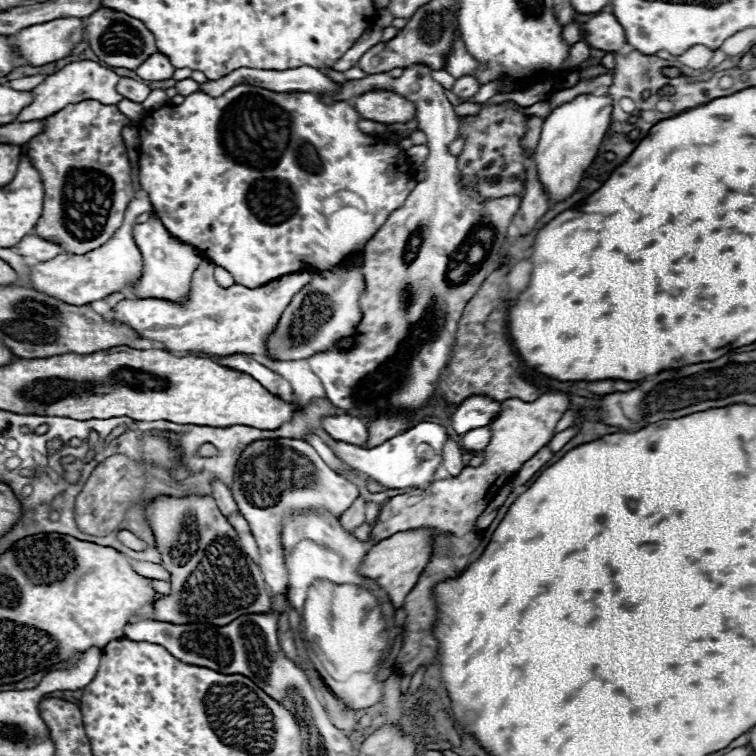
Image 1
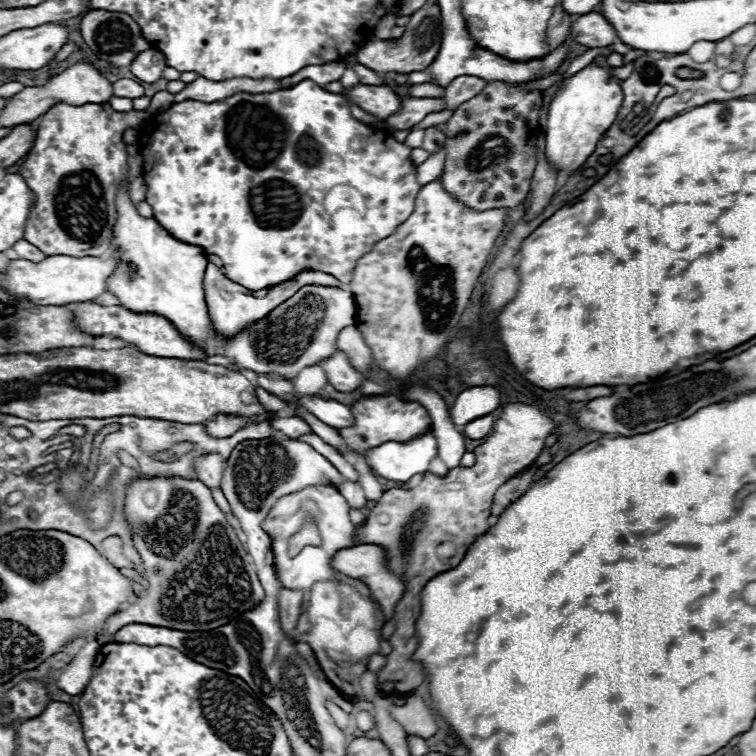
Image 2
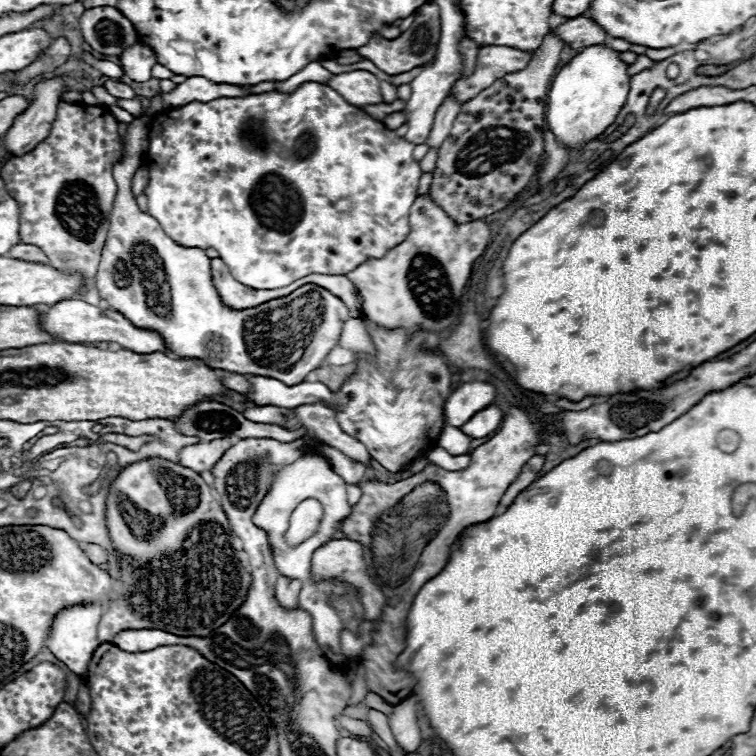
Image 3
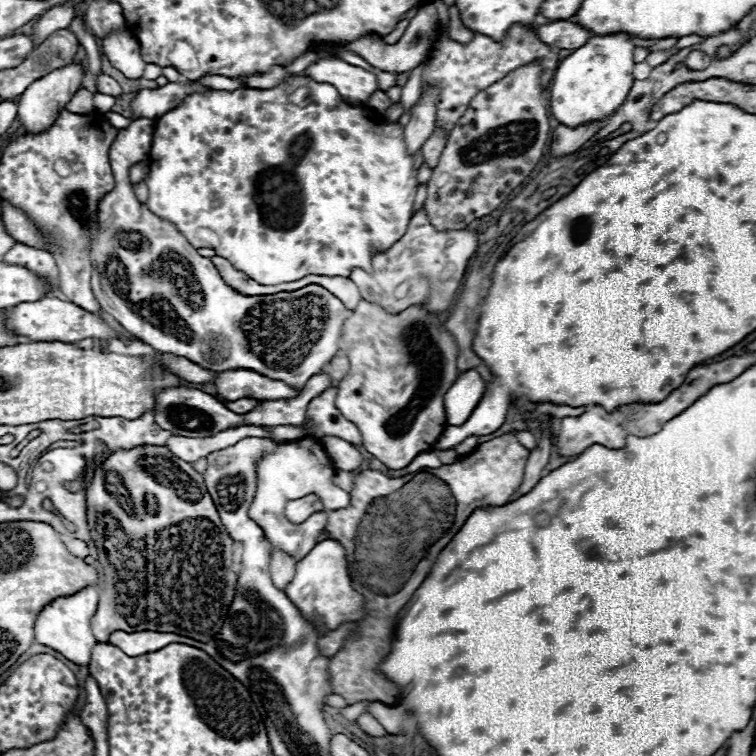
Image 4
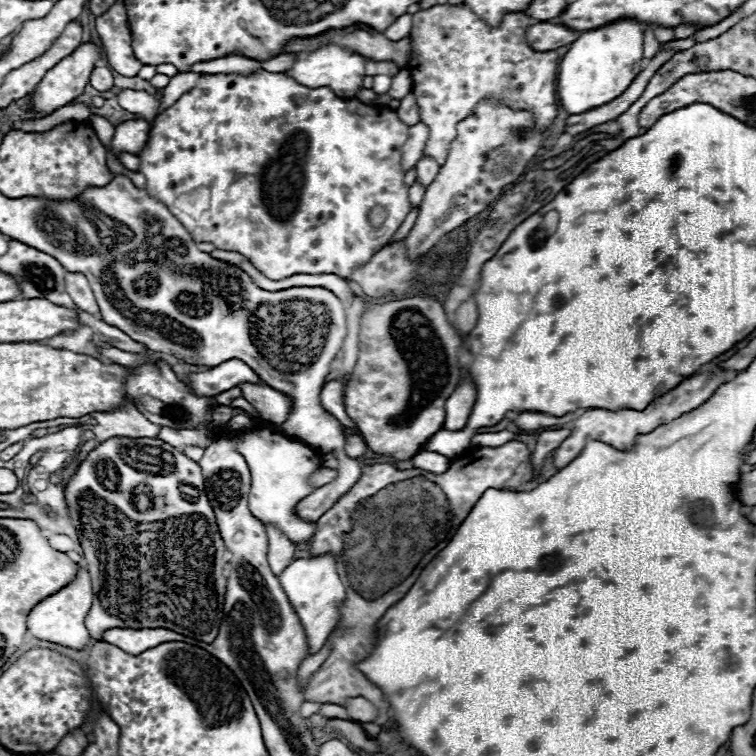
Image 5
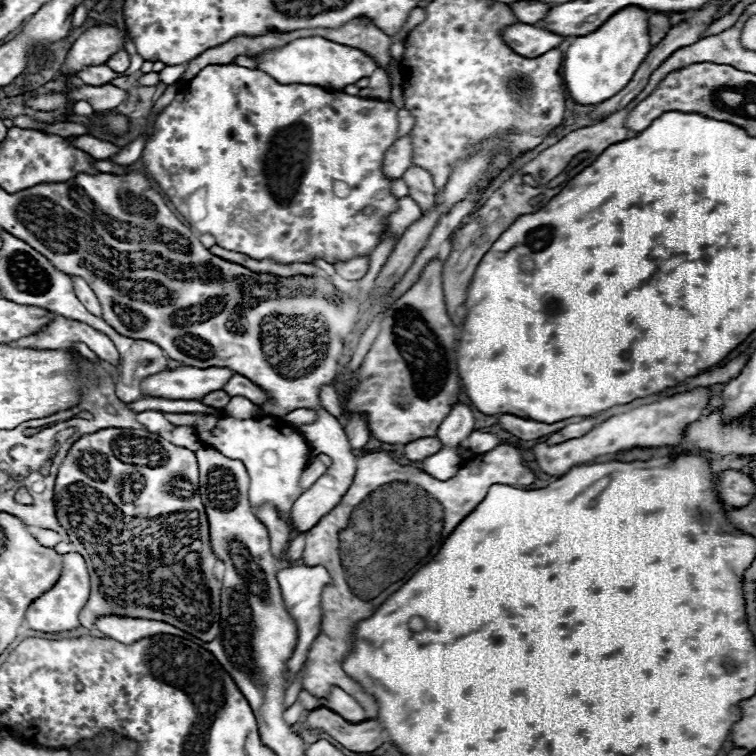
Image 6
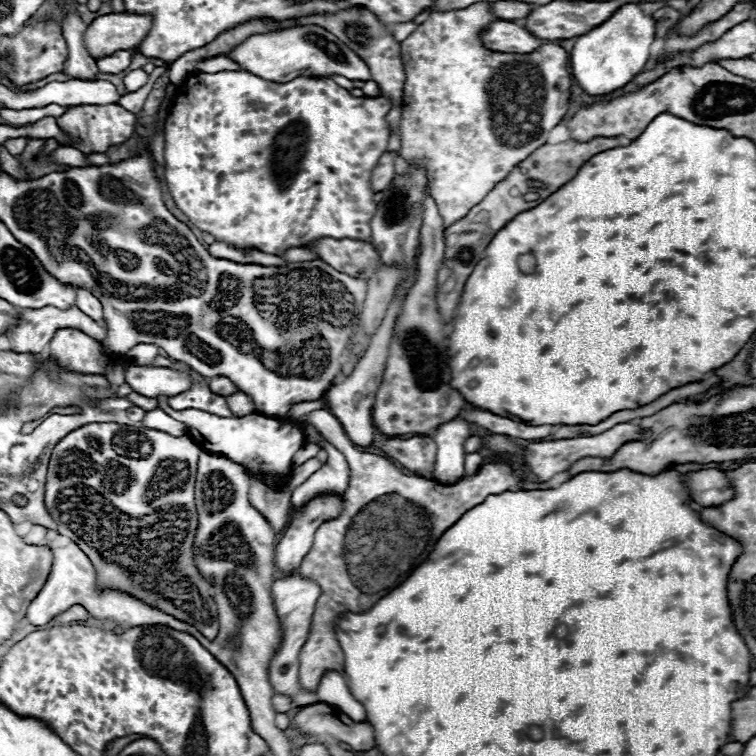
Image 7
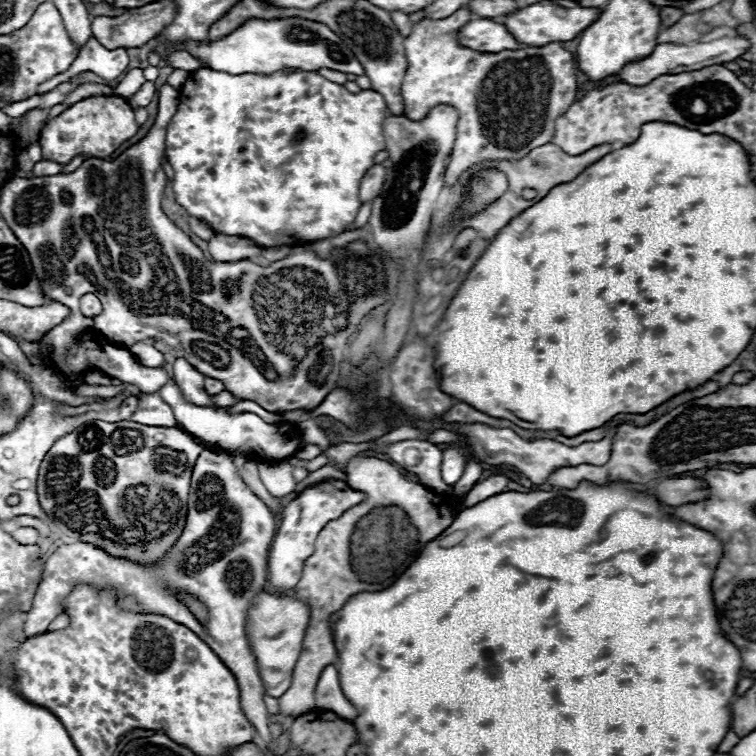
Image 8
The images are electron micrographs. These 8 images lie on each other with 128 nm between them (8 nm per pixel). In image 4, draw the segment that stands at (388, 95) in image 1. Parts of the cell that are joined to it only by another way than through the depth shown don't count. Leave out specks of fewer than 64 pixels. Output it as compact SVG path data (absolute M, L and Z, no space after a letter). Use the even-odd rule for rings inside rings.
M340 58L318 60L304 70L304 76L336 86L340 96L350 104L364 104L378 90L378 78L374 72L352 66Z

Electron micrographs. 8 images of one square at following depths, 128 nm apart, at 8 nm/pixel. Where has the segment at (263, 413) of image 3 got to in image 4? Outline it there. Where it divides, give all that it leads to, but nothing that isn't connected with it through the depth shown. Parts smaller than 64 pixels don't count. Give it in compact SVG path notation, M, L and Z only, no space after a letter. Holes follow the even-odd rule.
M240 398L240 400L234 400L234 402L228 402L226 404L230 410L234 410L236 414L246 414L250 410L254 410L258 406L258 400L252 400L252 398Z

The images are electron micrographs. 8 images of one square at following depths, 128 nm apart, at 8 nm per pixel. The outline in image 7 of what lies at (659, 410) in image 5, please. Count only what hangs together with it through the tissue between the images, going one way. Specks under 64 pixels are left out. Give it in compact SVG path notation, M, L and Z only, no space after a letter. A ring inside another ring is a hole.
M622 422L612 426L610 430L596 434L596 436L578 436L578 438L568 438L568 440L540 440L540 442L532 442L530 446L524 448L524 460L526 464L532 468L532 472L542 480L550 480L554 474L558 472L566 472L566 468L570 468L570 464L586 458L586 456L602 456L602 458L610 458L622 444L630 442L630 440L642 440L642 436L646 436L646 430L640 428L636 422Z

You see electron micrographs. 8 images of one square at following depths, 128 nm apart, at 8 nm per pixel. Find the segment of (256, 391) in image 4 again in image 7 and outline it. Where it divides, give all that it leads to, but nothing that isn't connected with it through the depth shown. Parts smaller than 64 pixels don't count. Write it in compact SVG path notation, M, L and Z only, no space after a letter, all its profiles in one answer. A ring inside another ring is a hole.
M126 364L126 382L134 392L158 398L158 396L178 396L190 388L190 372L178 372L174 368L156 368L156 366L134 366Z

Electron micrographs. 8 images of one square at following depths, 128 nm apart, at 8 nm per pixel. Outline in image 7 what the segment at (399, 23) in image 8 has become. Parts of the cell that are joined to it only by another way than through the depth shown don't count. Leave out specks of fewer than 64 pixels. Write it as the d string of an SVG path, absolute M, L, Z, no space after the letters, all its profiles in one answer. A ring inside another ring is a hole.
M404 22L404 24L396 24L396 26L392 28L392 34L394 34L394 40L396 40L396 42L402 42L402 40L406 40L406 36L410 36L414 30L416 30L414 22Z

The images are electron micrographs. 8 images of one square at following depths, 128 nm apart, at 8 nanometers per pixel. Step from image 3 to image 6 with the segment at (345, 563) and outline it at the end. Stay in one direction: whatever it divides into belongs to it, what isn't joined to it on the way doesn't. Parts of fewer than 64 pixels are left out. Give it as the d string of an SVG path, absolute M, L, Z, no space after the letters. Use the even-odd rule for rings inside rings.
M294 564L288 566L284 570L278 572L278 582L280 582L280 590L284 596L284 604L288 608L288 612L292 614L292 618L296 620L298 626L298 644L296 650L292 654L292 658L286 662L288 672L286 678L292 682L292 678L296 676L296 672L302 668L302 664L306 662L306 656L310 652L310 644L314 644L314 640L318 638L320 632L320 622L322 622L322 608L320 608L320 598L322 598L322 590L326 584L330 584L330 574L324 566L304 566L304 564Z

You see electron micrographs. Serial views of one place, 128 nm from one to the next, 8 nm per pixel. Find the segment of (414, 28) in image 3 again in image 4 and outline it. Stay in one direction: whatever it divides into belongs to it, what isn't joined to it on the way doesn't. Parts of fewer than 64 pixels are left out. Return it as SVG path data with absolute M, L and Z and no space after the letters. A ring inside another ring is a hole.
M426 4L418 10L418 14L410 20L406 32L402 34L402 38L396 44L386 44L382 40L382 36L378 34L368 34L356 42L348 42L344 44L344 50L352 50L358 56L362 56L368 64L372 64L374 68L380 68L384 72L408 72L412 68L416 68L418 64L422 64L428 54L430 48L434 46L436 40L436 28L438 28L438 14L436 14L436 6L434 4Z

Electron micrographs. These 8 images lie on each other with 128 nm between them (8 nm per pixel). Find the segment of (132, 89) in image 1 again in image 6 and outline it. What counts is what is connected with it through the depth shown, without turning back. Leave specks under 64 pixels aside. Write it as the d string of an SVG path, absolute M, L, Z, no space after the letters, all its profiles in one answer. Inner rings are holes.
M106 64L102 66L86 66L82 72L78 72L78 78L88 86L104 86L110 84L118 74L112 72Z

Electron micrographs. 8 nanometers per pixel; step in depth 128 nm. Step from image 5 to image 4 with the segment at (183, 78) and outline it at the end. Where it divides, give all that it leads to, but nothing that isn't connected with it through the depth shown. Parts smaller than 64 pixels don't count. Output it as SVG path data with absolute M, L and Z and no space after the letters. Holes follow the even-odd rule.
M204 76L198 80L200 84L212 88L212 90L234 90L234 88L248 88L244 82L236 78L226 78L226 76Z

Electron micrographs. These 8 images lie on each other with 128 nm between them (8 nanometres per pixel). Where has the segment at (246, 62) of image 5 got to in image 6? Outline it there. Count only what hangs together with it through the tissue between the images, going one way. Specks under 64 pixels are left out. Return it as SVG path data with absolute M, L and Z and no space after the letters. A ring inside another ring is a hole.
M180 64L180 66L166 66L162 72L160 72L160 80L164 84L176 84L180 78L182 78L182 72L186 72L188 64Z

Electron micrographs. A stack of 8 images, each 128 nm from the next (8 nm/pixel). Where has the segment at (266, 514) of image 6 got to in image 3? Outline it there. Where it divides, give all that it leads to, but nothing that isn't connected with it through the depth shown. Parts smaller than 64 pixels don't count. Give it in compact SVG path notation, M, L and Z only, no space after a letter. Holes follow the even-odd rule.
M280 576L280 580L276 582L276 598L278 598L280 606L288 608L288 610L296 608L298 606L300 588L302 588L300 580L290 580L290 578Z

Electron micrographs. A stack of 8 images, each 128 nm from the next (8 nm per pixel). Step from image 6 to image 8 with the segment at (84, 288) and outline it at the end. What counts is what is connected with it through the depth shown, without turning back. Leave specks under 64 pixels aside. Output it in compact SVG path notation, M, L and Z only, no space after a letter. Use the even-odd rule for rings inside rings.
M86 294L86 296L80 298L80 310L86 318L94 318L102 312L102 304L94 294Z

